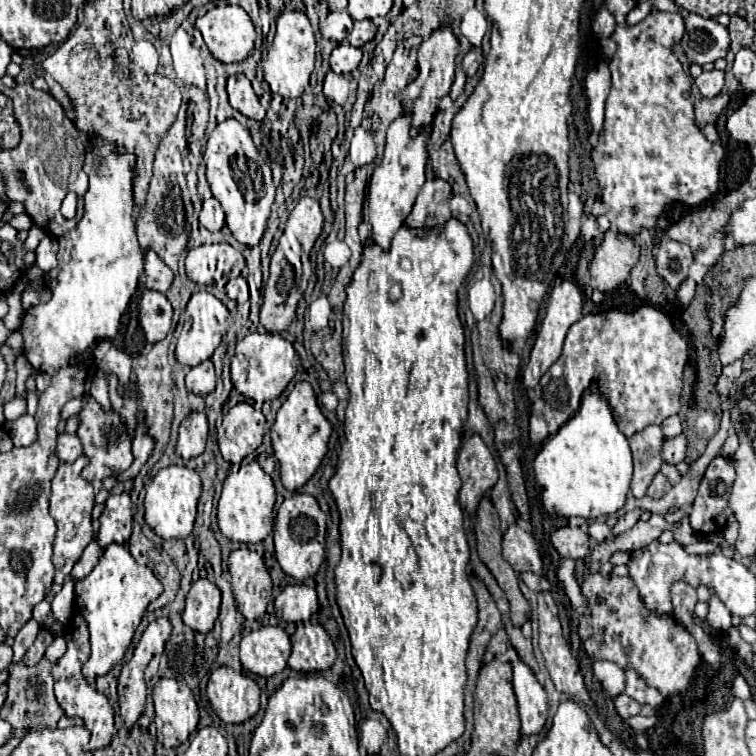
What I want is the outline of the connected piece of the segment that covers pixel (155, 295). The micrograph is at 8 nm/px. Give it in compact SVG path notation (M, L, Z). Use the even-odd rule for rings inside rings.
M144 289L140 299L140 327L148 343L162 341L172 325L172 307L164 293Z

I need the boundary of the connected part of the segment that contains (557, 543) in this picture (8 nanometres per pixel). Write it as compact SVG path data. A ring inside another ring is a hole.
M562 527L552 533L552 545L562 557L582 559L588 555L588 533L582 527Z

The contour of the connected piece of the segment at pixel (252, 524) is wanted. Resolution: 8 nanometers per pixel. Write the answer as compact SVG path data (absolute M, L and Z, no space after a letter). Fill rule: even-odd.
M252 461L240 467L236 473L230 473L224 481L224 489L218 501L218 525L224 537L240 543L258 543L262 541L274 525L274 503L276 503L276 489L274 481L264 469Z

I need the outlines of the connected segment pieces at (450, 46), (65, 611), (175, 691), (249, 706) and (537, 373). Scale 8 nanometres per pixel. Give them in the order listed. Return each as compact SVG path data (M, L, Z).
M438 27L428 39L422 41L418 51L418 77L402 91L404 111L412 115L412 135L418 133L422 125L432 123L432 115L438 109L440 99L450 92L455 77L455 58L458 53L458 39L452 33L452 27Z
M68 577L62 585L62 591L54 597L52 605L52 613L60 623L68 623L70 615L72 615L72 607L74 607L74 581Z
M162 677L154 685L152 697L158 741L166 749L180 747L198 725L198 705L192 691L182 681Z
M218 667L208 681L208 699L224 723L244 723L260 709L260 689L254 679L230 667Z
M562 281L560 285L556 285L552 289L552 293L550 293L550 297L546 301L546 315L542 319L536 343L532 347L532 353L530 353L530 361L528 361L528 365L524 369L524 375L522 375L522 381L524 381L526 387L536 387L540 377L546 373L546 369L560 357L564 337L566 337L568 329L582 317L582 305L584 305L582 291L572 281Z

